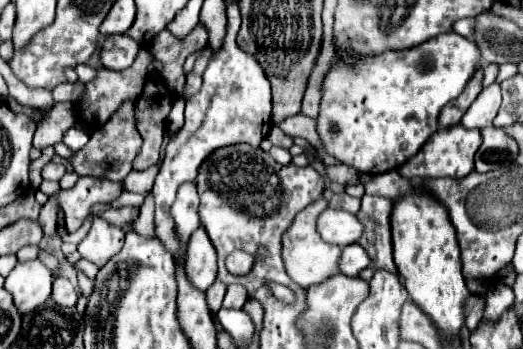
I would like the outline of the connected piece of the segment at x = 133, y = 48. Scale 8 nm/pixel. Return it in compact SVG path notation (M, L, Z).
M111 36L103 42L101 62L109 70L125 70L137 58L141 46L129 36Z

